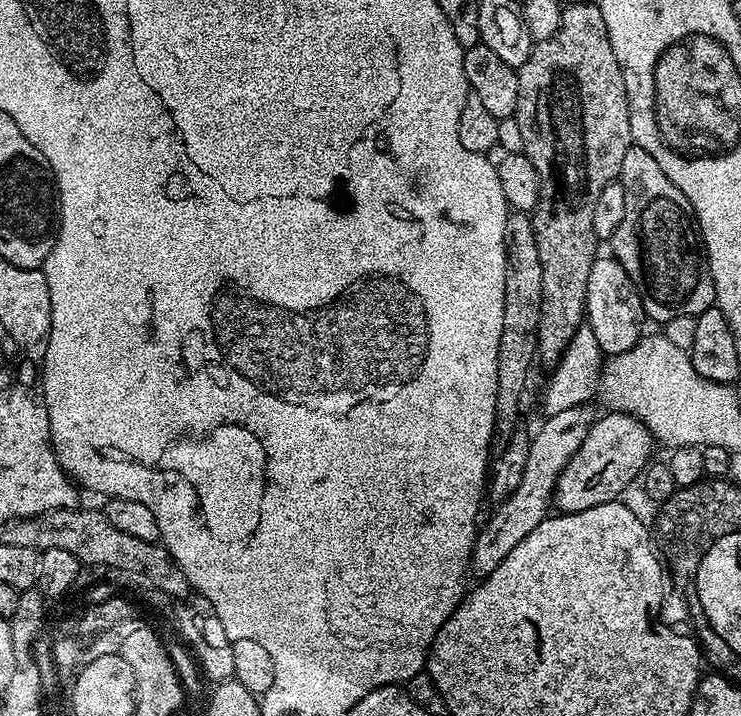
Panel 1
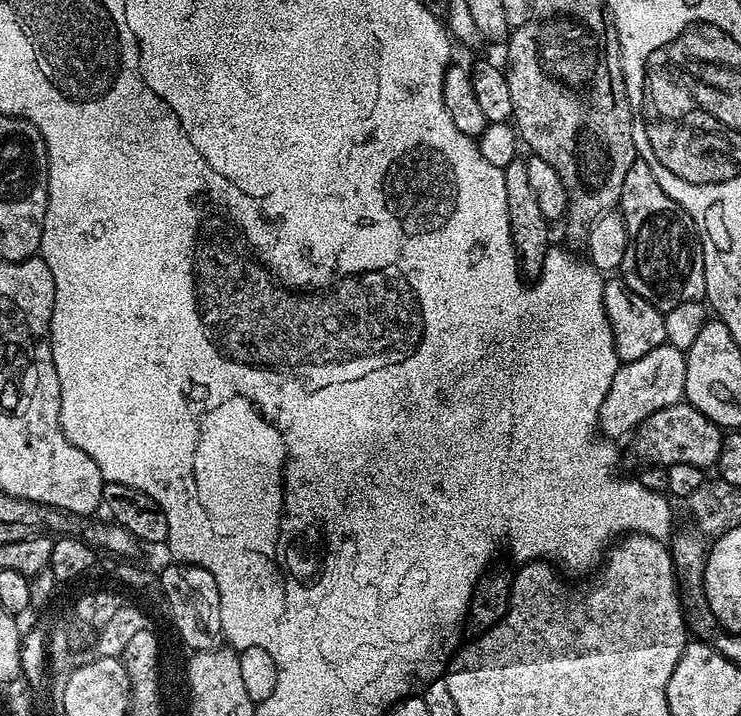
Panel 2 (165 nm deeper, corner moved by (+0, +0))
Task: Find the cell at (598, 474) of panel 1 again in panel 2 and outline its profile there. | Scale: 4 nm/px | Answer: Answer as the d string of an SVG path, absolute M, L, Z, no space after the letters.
M687 402L666 406L650 414L650 418L643 420L639 428L635 429L635 436L636 452L649 465L689 464L705 470L715 465L724 441L722 429Z

